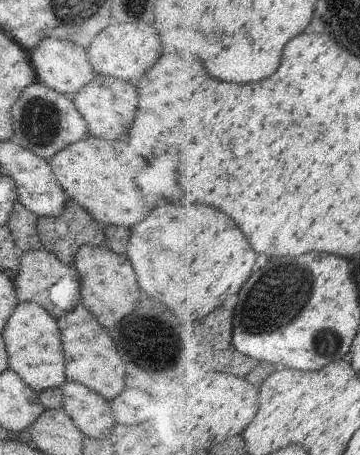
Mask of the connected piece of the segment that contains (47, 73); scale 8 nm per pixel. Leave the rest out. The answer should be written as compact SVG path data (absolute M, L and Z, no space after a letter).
M44 38L38 47L30 51L30 54L36 82L42 83L42 85L46 85L46 87L50 87L62 95L75 96L82 87L94 79L96 74L90 65L87 50L68 40Z

